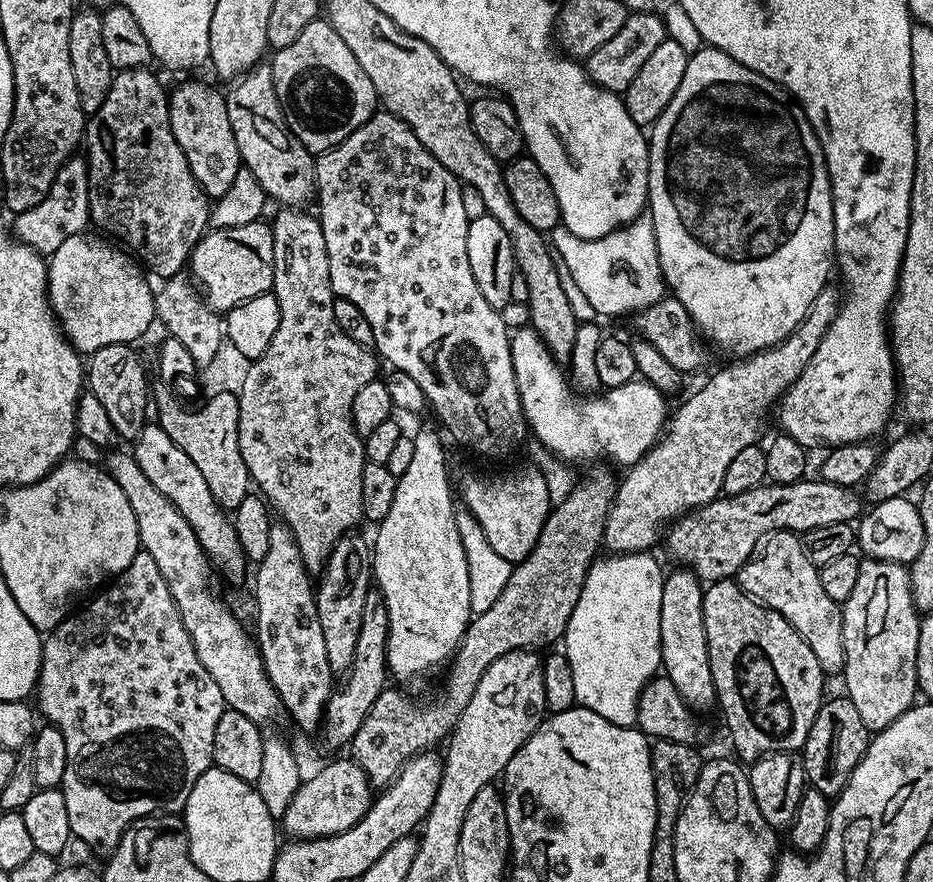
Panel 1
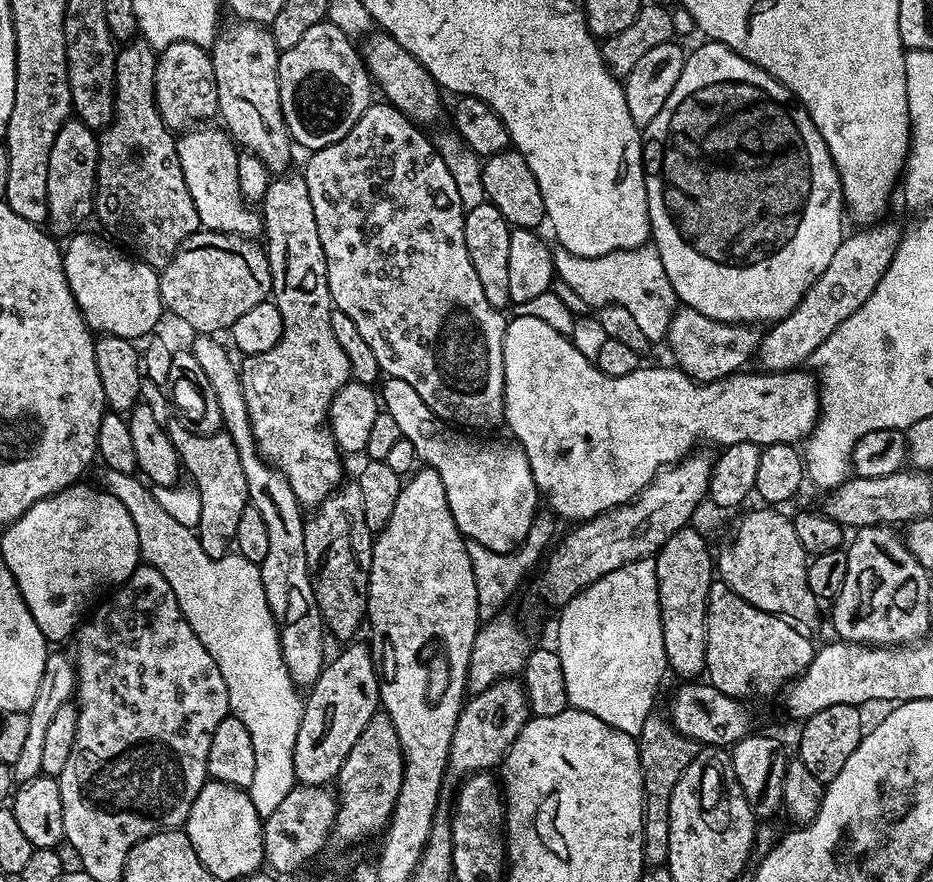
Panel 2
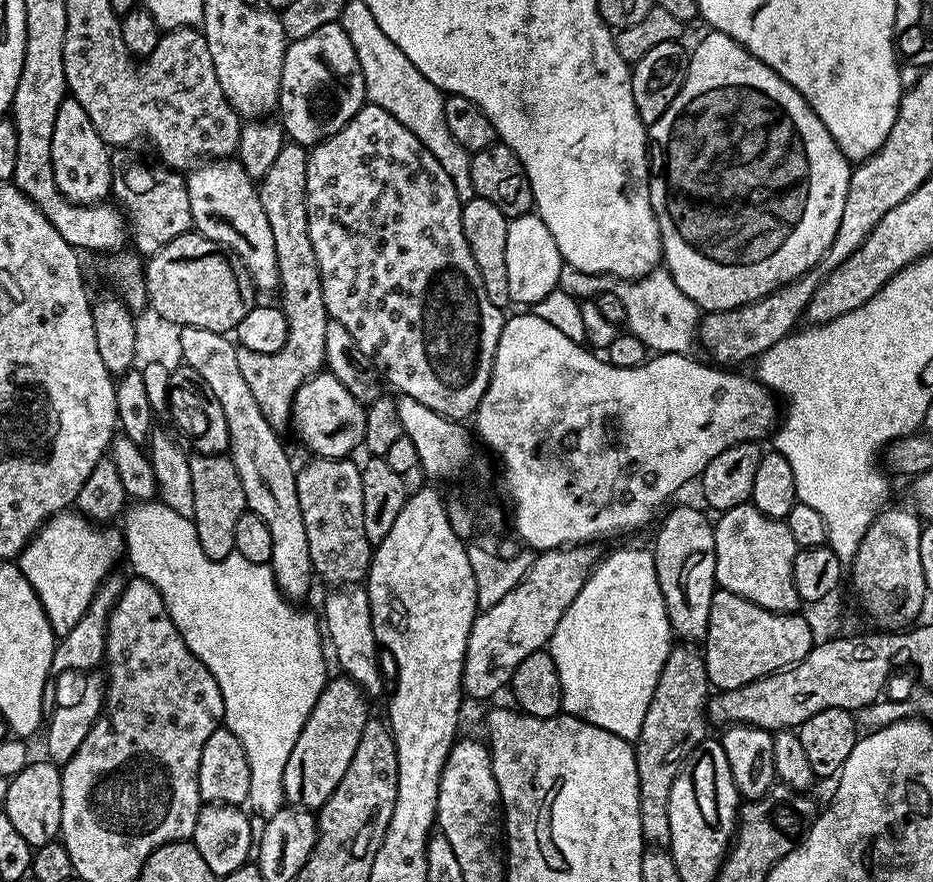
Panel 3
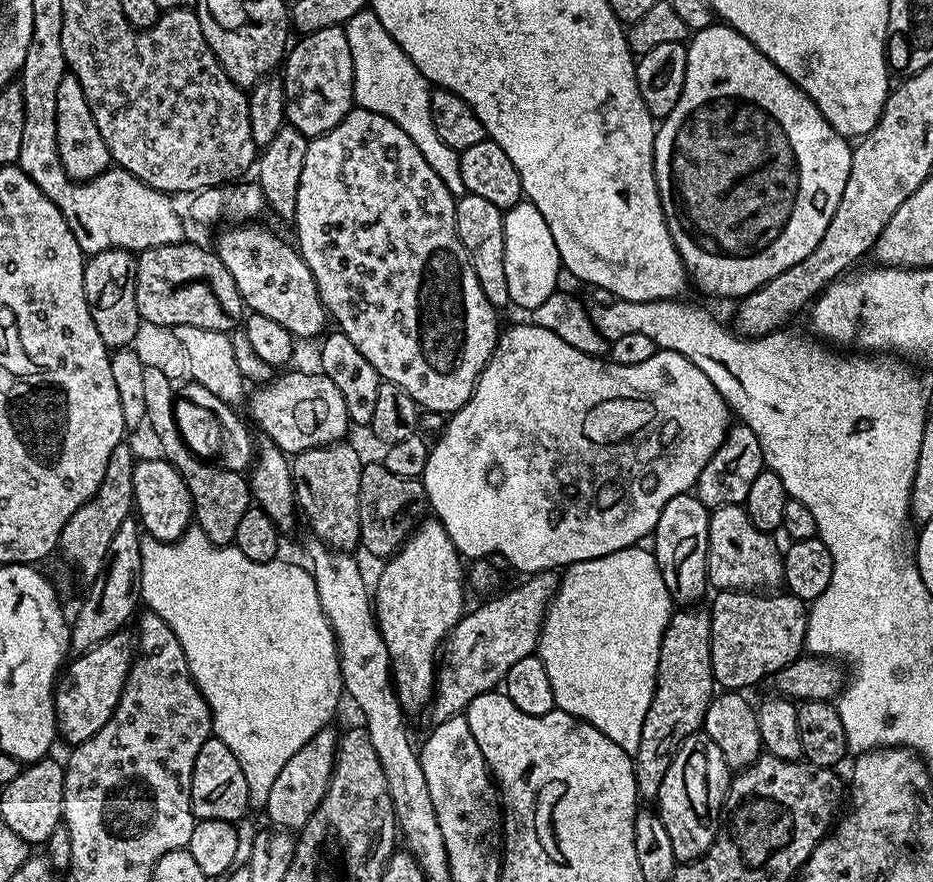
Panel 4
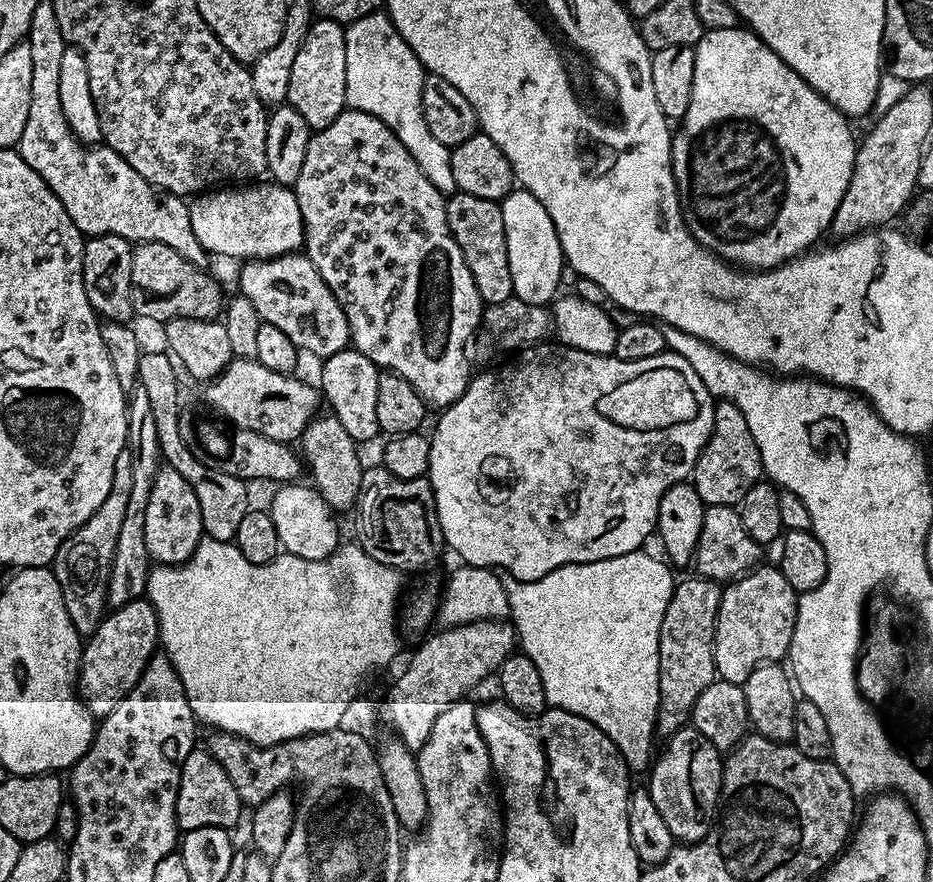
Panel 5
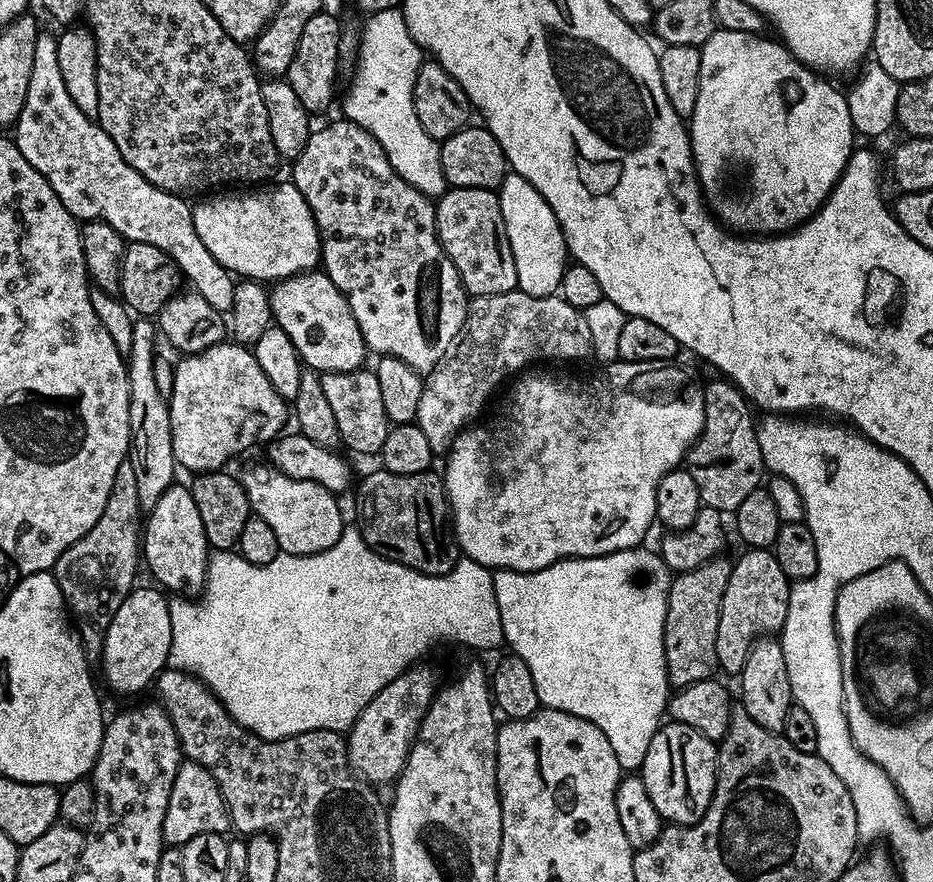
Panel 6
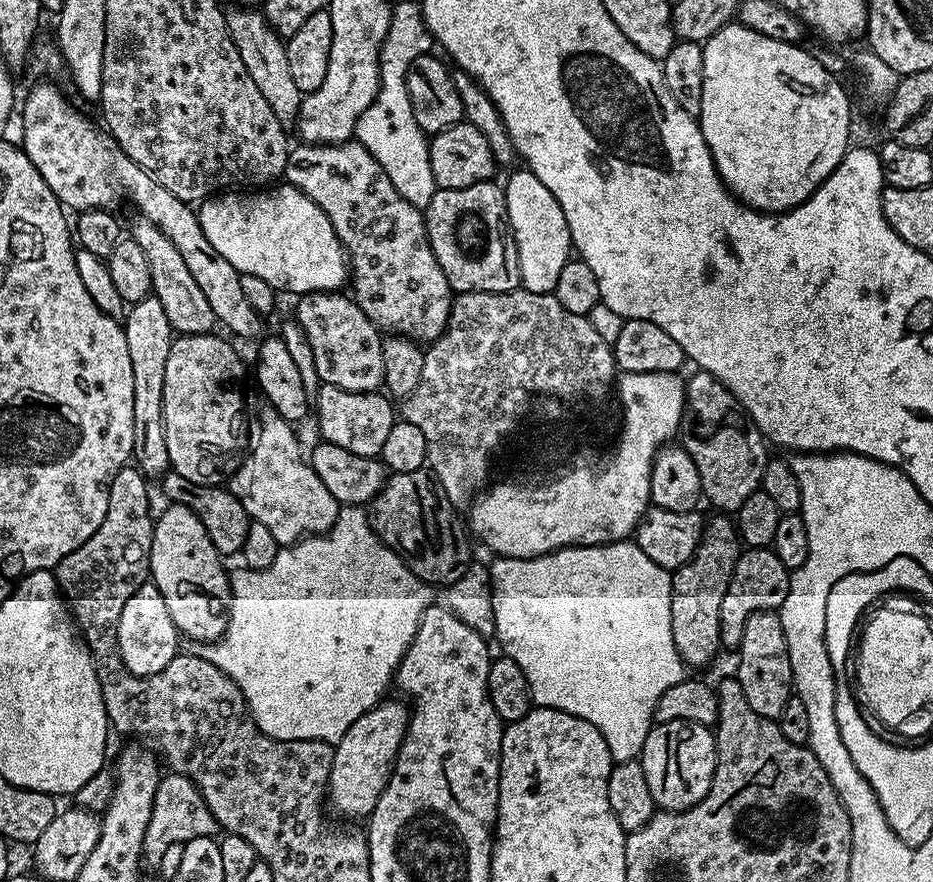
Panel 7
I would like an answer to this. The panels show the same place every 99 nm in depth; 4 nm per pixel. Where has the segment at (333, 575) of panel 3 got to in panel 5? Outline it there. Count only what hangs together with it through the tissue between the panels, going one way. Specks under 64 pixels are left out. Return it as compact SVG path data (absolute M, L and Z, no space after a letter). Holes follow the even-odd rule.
M331 414L313 416L298 441L303 467L312 475L311 487L337 513L346 511L351 504L353 507L360 498L360 483L365 465L360 464L360 452L356 448L359 448L357 441L346 434L342 422L338 422L338 418Z

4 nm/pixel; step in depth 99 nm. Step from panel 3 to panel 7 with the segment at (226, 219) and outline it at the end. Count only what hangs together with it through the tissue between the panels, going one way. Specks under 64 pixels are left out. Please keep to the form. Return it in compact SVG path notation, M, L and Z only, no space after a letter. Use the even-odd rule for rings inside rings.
M339 291L305 292L297 300L294 319L314 350L314 366L321 381L351 392L377 391L384 383L381 329L362 314L351 295Z

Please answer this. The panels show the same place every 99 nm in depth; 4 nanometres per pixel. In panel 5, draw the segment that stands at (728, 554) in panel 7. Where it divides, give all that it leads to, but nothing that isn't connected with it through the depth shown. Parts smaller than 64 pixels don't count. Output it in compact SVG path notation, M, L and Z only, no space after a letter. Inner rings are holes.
M692 574L689 580L684 580L675 585L672 590L672 597L666 606L666 614L662 614L662 630L660 631L660 645L658 646L658 662L660 663L660 701L658 702L658 710L656 711L656 736L667 738L673 736L677 730L685 727L689 723L692 707L698 698L698 694L702 694L702 690L706 690L706 686L710 686L718 678L716 675L716 663L714 662L714 654L712 653L712 639L716 633L716 615L718 614L718 606L720 605L721 585L715 580L705 580L699 574Z

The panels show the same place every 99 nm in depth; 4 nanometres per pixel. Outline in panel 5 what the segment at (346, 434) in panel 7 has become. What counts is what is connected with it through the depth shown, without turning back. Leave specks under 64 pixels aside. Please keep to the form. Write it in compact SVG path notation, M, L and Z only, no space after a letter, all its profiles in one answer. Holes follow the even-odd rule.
M351 346L327 357L321 364L324 365L320 368L319 391L327 407L328 404L332 407L329 408L331 415L336 416L338 422L342 422L346 434L350 434L350 438L357 442L379 437L381 430L378 426L378 378L381 369L377 368L374 362L370 362L366 354L357 352Z

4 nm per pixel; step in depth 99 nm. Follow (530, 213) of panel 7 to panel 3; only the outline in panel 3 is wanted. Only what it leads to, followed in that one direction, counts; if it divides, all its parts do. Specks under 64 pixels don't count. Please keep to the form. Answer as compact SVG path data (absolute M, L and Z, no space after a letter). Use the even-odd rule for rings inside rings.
M535 214L527 216L513 216L508 221L506 230L506 275L510 281L510 301L515 304L533 306L542 302L552 291L558 288L560 282L560 269L565 267L564 259L560 257L558 242L554 242L554 234L546 230L546 222Z

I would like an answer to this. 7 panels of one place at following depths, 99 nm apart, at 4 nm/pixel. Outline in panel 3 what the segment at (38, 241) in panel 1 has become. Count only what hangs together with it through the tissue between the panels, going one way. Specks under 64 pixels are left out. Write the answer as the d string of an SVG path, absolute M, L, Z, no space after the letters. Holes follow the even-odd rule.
M65 98L62 106L58 106L58 118L54 118L54 134L50 142L52 151L52 169L54 182L58 182L58 190L70 202L100 206L104 199L109 199L112 191L112 165L109 145L94 130L94 122L86 115L86 110L78 106L78 102Z

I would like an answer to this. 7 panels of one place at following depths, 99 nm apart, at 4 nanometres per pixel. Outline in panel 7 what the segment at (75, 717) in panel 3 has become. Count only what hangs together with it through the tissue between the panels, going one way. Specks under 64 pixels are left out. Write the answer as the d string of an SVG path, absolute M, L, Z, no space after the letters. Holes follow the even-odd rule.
M146 582L134 594L125 596L122 606L122 618L118 618L116 627L116 648L120 651L120 660L132 676L149 676L166 670L178 654L182 636L176 631L174 618L166 610L166 598L156 585Z

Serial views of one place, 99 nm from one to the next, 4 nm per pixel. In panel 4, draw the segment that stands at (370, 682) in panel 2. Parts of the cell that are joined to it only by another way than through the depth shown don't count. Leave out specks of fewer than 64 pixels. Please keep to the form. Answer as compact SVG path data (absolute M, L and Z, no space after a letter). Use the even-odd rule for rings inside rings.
M326 726L310 742L282 766L278 778L274 778L274 786L270 786L270 798L263 811L268 815L268 820L280 830L299 830L306 826L306 822L318 810L326 790L330 786L332 771L336 765L336 747L338 745L338 732L335 727Z

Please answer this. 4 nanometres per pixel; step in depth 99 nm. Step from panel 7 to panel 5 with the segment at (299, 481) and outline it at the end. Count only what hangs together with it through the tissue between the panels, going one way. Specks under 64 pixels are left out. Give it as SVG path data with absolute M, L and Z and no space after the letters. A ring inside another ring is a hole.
M285 483L275 489L277 492L272 496L270 507L274 530L278 530L280 547L287 555L307 560L327 560L342 543L340 528L335 520L337 517L333 508L317 494L315 488L302 483Z

